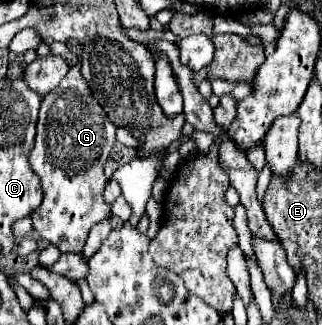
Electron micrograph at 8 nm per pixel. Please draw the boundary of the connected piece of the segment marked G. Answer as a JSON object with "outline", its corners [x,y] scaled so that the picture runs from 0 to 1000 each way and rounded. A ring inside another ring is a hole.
{"outline":[[[211,123],[205,142],[230,172],[242,172],[242,191],[217,209],[186,265],[137,295],[124,326],[112,443],[93,474],[93,517],[124,548],[137,615],[124,640],[99,652],[99,677],[106,708],[124,720],[124,732],[168,751],[193,782],[248,782],[280,702],[342,665],[342,634],[317,603],[329,578],[323,498],[335,492],[342,455],[360,431],[360,400],[286,295],[248,222],[255,135],[242,123]]]}

